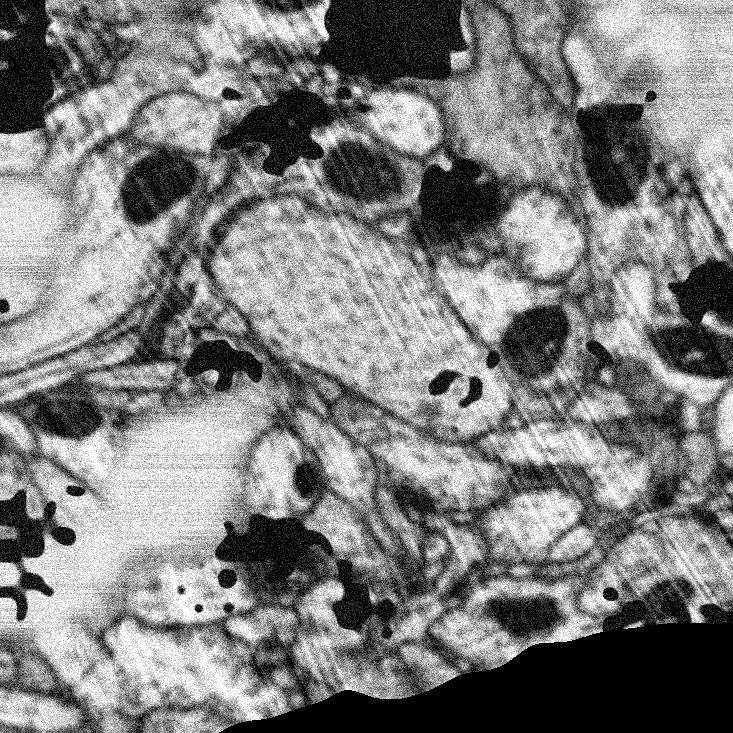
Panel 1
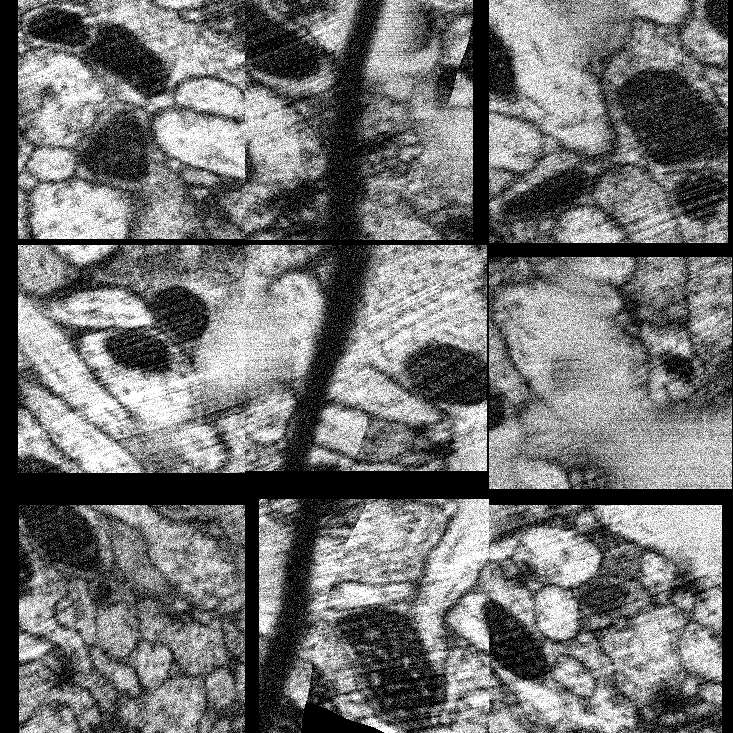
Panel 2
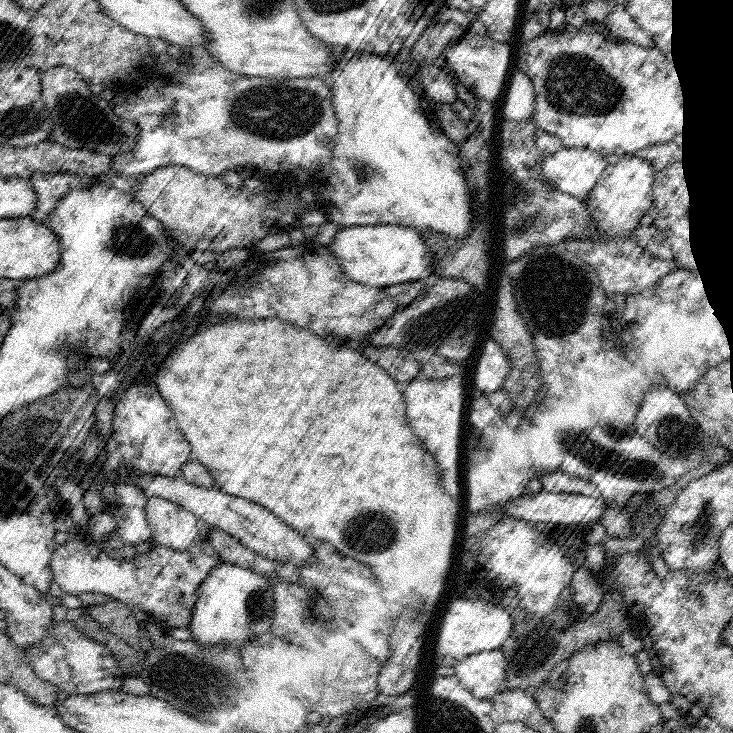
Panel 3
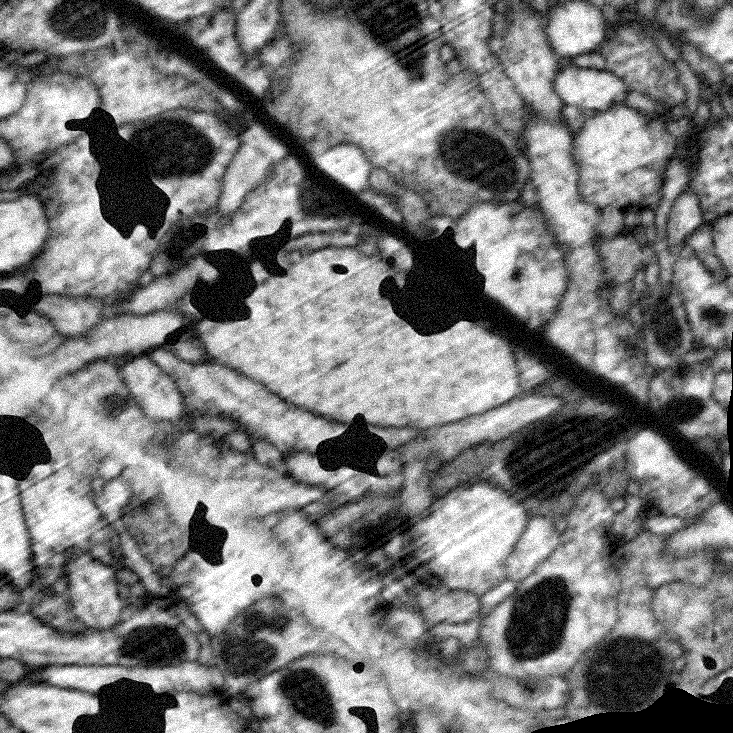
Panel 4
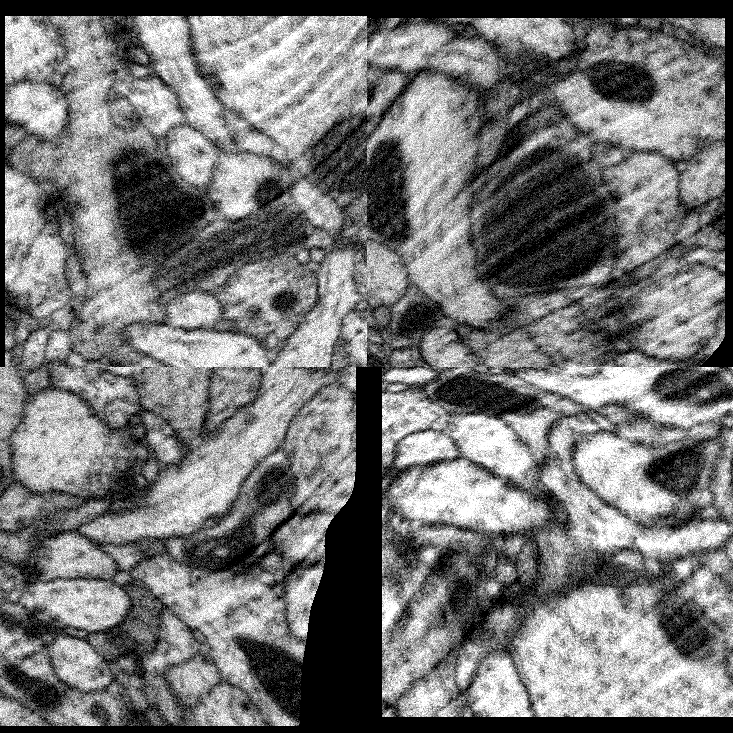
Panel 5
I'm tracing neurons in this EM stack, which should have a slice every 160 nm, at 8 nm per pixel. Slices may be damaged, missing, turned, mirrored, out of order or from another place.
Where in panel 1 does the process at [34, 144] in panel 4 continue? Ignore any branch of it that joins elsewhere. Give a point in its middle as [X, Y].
[291, 6]

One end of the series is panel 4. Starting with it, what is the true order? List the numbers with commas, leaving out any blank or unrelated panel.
4, 1, 3, 2, 5

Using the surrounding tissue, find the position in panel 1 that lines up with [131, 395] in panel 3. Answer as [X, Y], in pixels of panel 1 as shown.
[171, 310]

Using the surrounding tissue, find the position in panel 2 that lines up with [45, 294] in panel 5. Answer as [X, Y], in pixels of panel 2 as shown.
[214, 590]

